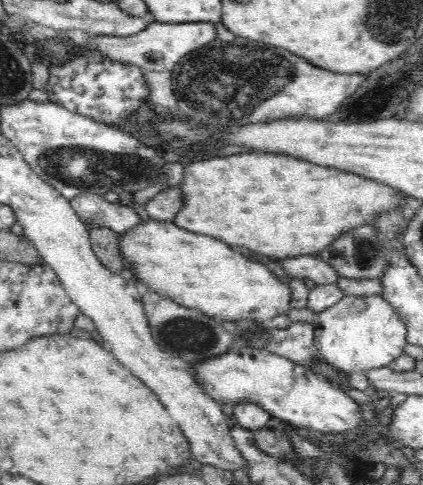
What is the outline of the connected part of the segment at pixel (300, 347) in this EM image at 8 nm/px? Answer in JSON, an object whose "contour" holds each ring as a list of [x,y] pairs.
{"contour":[[[296,321],[286,329],[272,328],[271,338],[267,342],[256,340],[252,346],[266,349],[287,357],[296,363],[305,365],[312,359],[321,359],[319,348],[315,347],[316,327],[308,321]]]}

